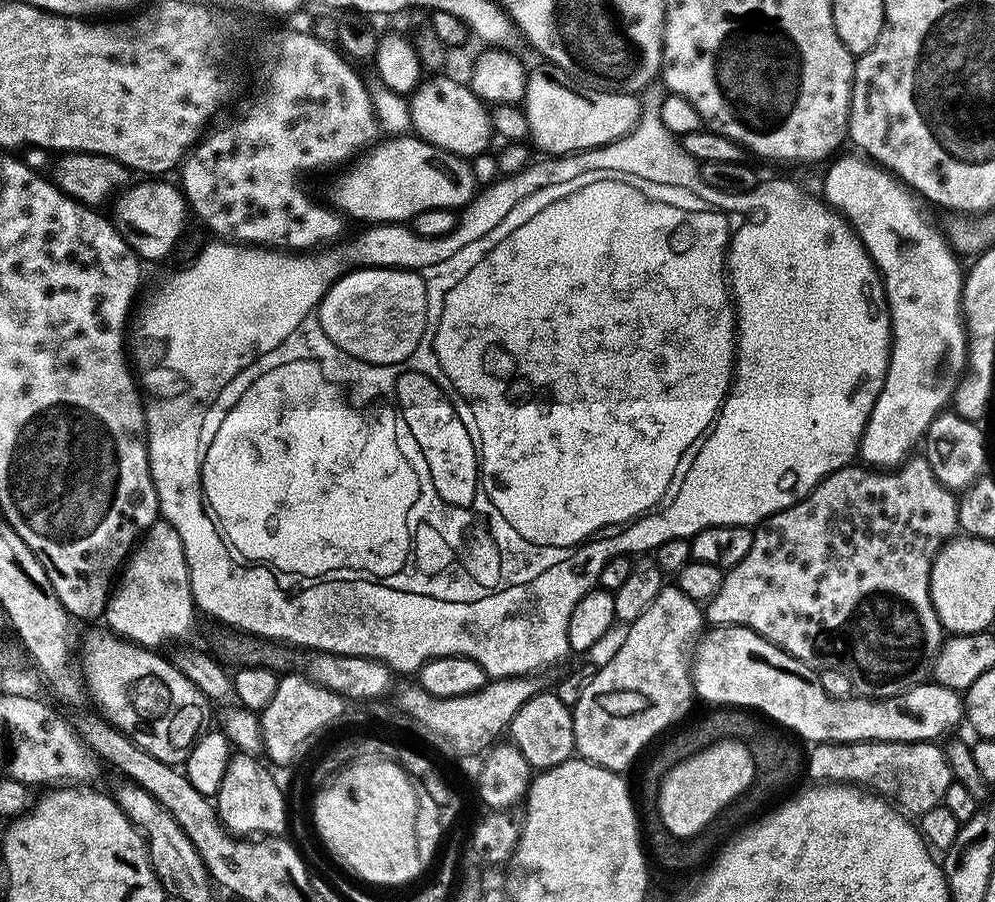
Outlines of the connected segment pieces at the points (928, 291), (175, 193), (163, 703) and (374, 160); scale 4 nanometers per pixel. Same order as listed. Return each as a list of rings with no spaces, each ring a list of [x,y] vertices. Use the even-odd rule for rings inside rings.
[[[841,155],[831,165],[833,168],[824,180],[822,196],[833,212],[840,213],[852,225],[857,240],[864,243],[884,279],[892,315],[892,357],[886,384],[874,406],[874,414],[870,414],[858,456],[873,470],[895,470],[915,453],[912,451],[916,447],[921,447],[931,424],[955,401],[956,391],[964,381],[968,368],[968,338],[964,326],[966,272],[963,267],[960,269],[961,257],[954,251],[947,235],[941,229],[939,232],[935,222],[924,213],[921,197],[867,156],[855,155]]]
[[[164,178],[157,179],[155,182],[144,182],[148,184],[133,183],[124,189],[114,201],[114,209],[116,208],[116,216],[114,215],[114,223],[116,229],[122,233],[124,240],[130,246],[130,250],[134,250],[141,261],[148,260],[164,260],[176,247],[180,244],[180,239],[184,236],[184,231],[188,228],[188,216],[190,220],[190,209],[188,199],[184,197],[183,191],[179,187],[176,188]]]
[[[111,631],[92,632],[84,640],[84,662],[82,669],[87,685],[87,691],[98,692],[98,699],[94,701],[95,707],[105,717],[114,714],[116,692],[122,686],[122,676],[130,676],[130,670],[140,670],[138,674],[148,674],[152,680],[160,680],[156,684],[156,691],[160,694],[149,700],[142,700],[140,714],[146,720],[154,720],[156,724],[146,724],[148,736],[144,732],[142,750],[151,754],[158,762],[166,762],[173,766],[187,765],[194,746],[199,742],[209,727],[208,720],[214,710],[212,703],[202,690],[194,686],[186,675],[182,674],[171,659],[167,660],[164,654],[151,648],[139,648],[136,644],[120,639]]]
[[[415,134],[381,139],[337,176],[331,207],[349,221],[361,220],[364,226],[407,225],[427,211],[464,210],[478,195],[476,175],[465,157],[428,144]]]

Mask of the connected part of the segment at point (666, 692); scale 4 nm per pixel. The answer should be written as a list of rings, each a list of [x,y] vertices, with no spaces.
[[[679,586],[665,587],[642,618],[627,629],[624,649],[601,670],[593,675],[581,701],[574,709],[576,722],[576,752],[589,764],[596,764],[617,774],[627,768],[663,734],[667,728],[675,729],[679,720],[688,716],[694,701],[692,664],[689,653],[695,649],[706,628],[706,616],[701,605],[693,601]]]

